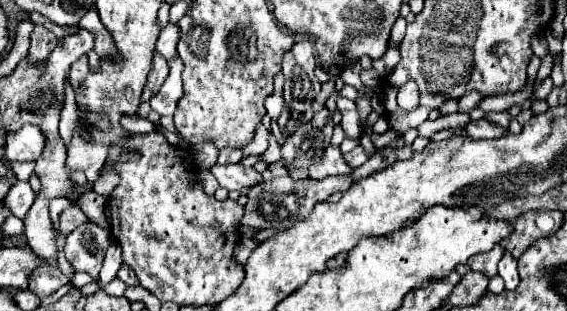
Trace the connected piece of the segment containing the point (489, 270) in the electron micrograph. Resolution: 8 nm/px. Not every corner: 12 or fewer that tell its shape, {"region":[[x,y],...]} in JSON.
{"region":[[500,245],[492,251],[472,255],[468,265],[490,279],[498,275],[504,255]]}

